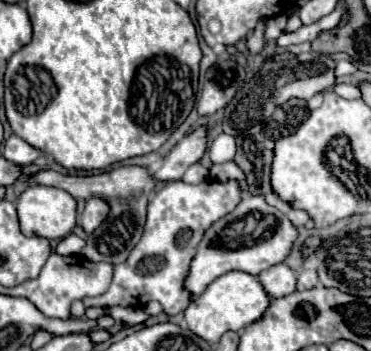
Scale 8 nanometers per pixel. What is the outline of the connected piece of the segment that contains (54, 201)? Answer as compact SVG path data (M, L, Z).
M30 186L28 190L22 192L22 196L16 202L18 208L18 218L20 218L20 228L26 236L42 236L48 240L60 240L76 228L76 198L70 196L68 192L60 188L50 188L50 186Z

